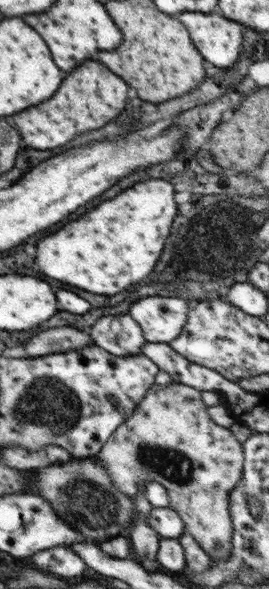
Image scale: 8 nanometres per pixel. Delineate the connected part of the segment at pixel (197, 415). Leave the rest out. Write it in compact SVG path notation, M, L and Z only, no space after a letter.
M172 383L149 388L131 415L111 434L97 457L108 471L116 490L134 498L140 481L158 481L168 491L169 508L183 520L185 531L207 552L211 559L226 560L232 548L232 519L229 513L230 491L241 479L244 449L227 424L212 419L201 400L201 390Z

